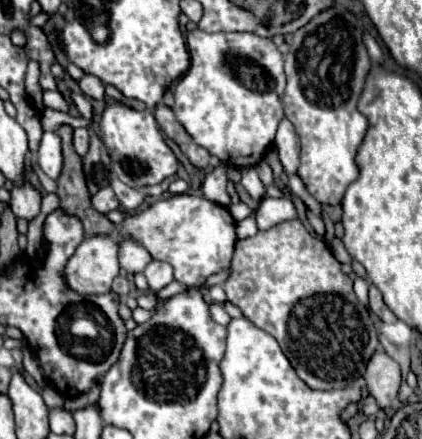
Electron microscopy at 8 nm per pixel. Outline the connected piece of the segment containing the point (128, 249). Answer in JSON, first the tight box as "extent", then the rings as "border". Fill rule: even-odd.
{"extent":[119,238,151,274],"border":[[[125,238],[119,242],[119,264],[125,268],[129,274],[143,272],[145,266],[149,264],[151,254],[133,238]]]}

